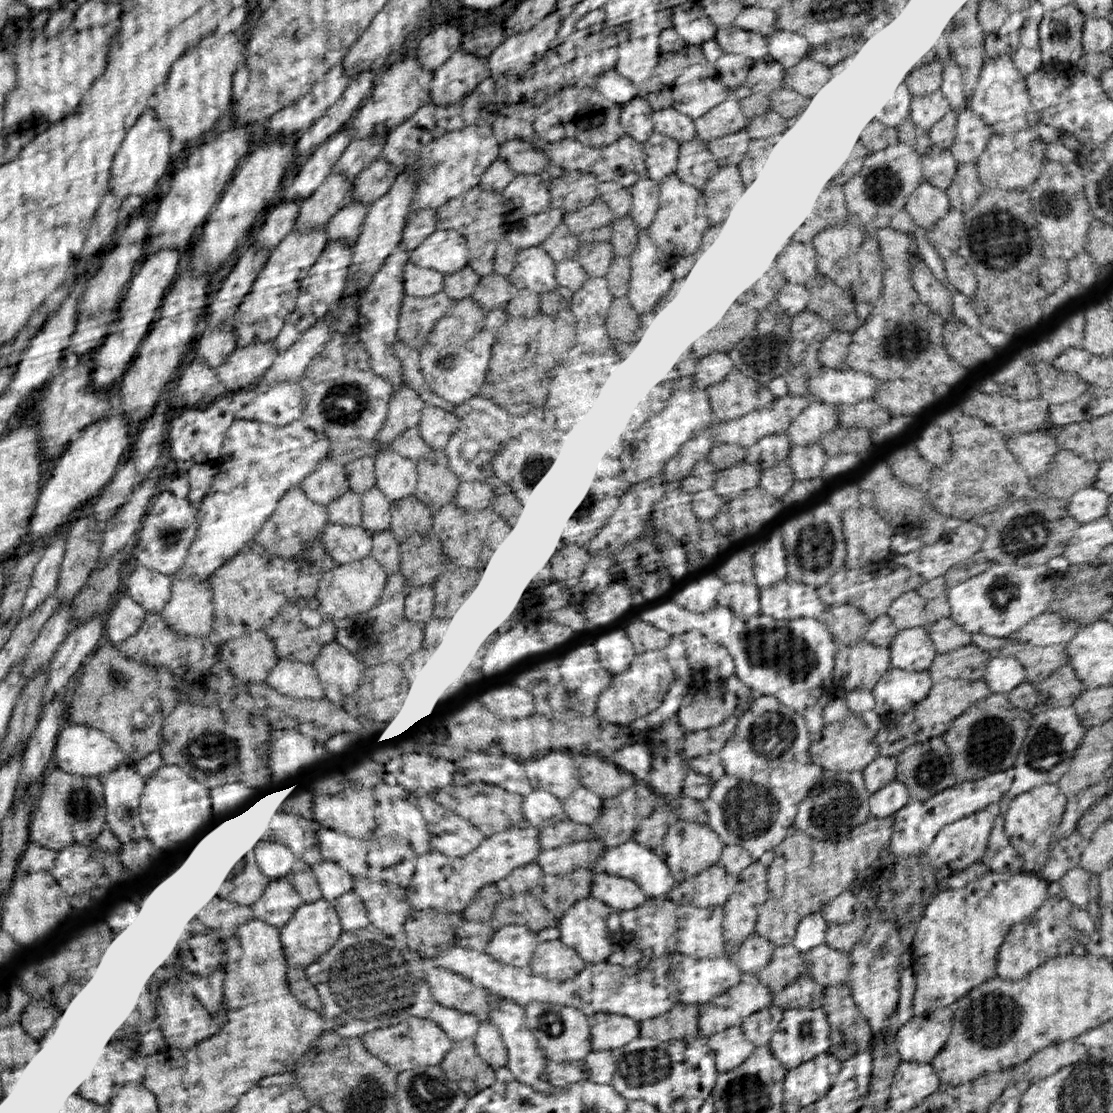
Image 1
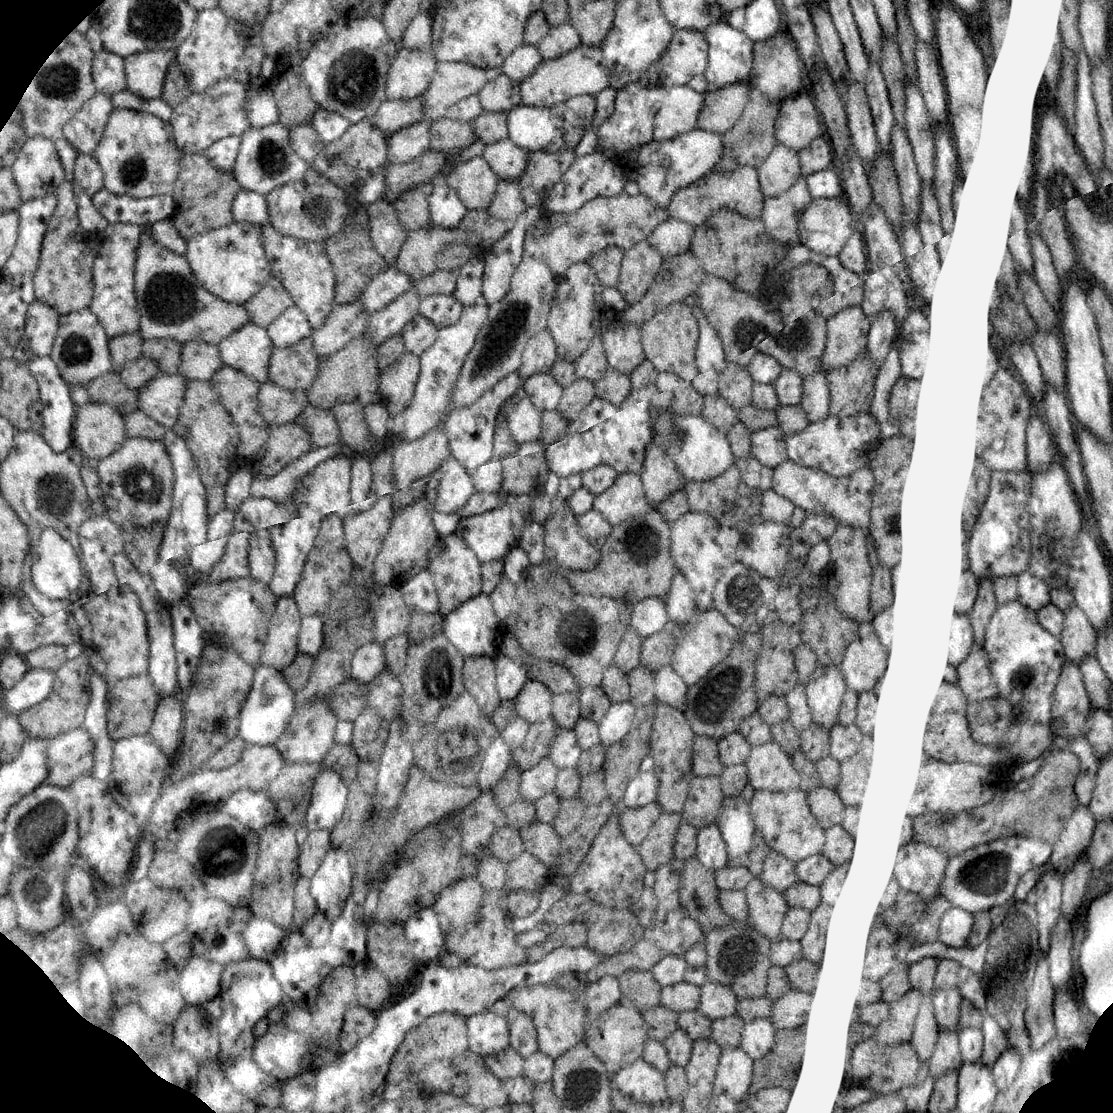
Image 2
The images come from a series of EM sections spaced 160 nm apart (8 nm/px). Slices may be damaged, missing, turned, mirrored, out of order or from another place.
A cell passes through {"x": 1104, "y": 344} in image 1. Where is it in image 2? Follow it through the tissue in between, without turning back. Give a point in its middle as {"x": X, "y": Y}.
{"x": 442, "y": 1035}

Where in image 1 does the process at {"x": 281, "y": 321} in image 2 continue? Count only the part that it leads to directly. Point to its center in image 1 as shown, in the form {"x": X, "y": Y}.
{"x": 623, "y": 894}

